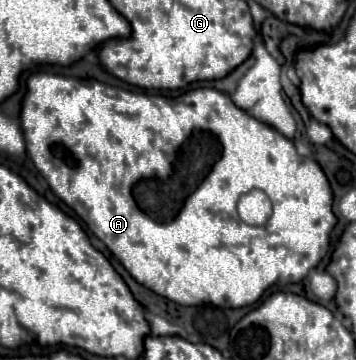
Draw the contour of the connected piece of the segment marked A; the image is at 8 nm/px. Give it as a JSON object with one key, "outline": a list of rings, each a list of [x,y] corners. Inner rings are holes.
{"outline":[[[35,72],[27,78],[27,92],[21,102],[21,130],[25,136],[25,146],[27,146],[29,158],[33,160],[33,164],[41,172],[41,176],[47,180],[51,190],[69,208],[73,208],[77,212],[77,216],[87,224],[87,228],[119,258],[119,262],[125,266],[125,270],[139,284],[143,284],[145,288],[153,290],[155,294],[165,296],[177,304],[183,304],[183,306],[213,304],[219,308],[223,308],[225,302],[227,302],[227,308],[241,308],[241,306],[255,304],[269,286],[273,286],[277,282],[289,284],[289,282],[303,280],[307,276],[307,272],[311,268],[315,268],[319,264],[319,260],[329,250],[329,234],[331,234],[337,218],[331,210],[331,204],[333,204],[331,186],[329,186],[321,166],[311,158],[299,156],[289,138],[281,136],[271,126],[259,122],[257,118],[253,118],[247,112],[243,112],[241,108],[237,108],[231,102],[231,98],[219,90],[195,88],[195,90],[189,90],[187,94],[177,96],[177,98],[169,98],[169,96],[161,96],[161,94],[129,92],[129,90],[101,84],[97,80],[69,78],[69,76],[51,74],[51,72]],[[253,188],[263,190],[273,204],[273,214],[271,214],[269,222],[265,226],[257,226],[257,228],[241,222],[241,218],[237,216],[239,196]]]}

